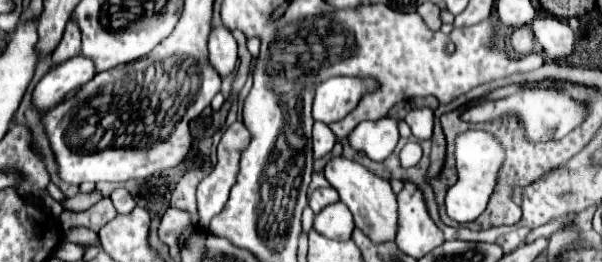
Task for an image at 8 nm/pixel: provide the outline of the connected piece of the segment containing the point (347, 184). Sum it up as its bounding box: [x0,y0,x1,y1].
[323,156,399,244]

